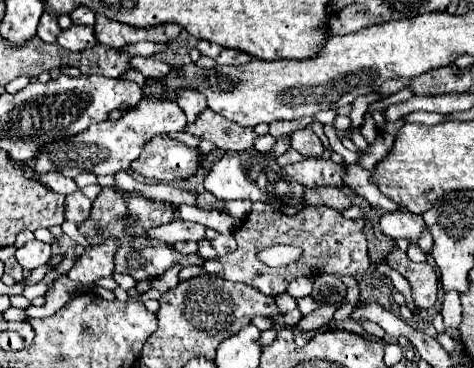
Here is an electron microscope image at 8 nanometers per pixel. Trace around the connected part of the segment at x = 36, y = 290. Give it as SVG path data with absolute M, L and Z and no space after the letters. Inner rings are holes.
M44 277L38 285L32 285L32 287L26 287L26 291L24 291L24 297L28 297L28 299L34 299L34 297L40 297L40 295L44 295L46 293L46 287L48 287L48 283L50 283L50 277Z

